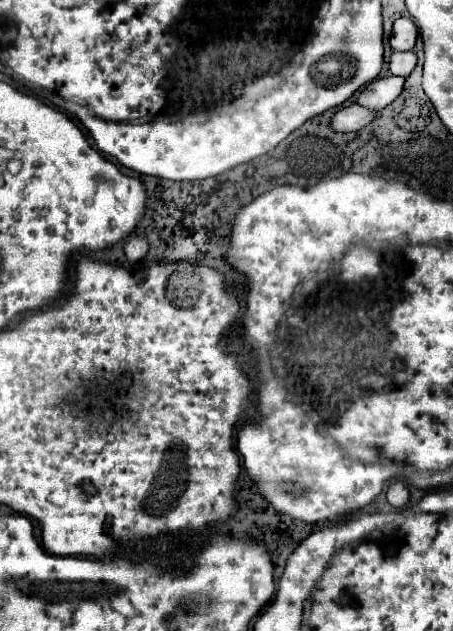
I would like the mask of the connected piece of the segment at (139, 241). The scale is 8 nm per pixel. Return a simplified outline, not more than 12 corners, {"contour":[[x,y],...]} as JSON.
{"contour":[[132,236],[126,242],[126,258],[140,264],[148,256],[148,240]]}

